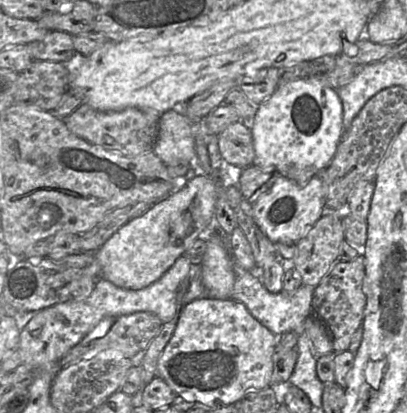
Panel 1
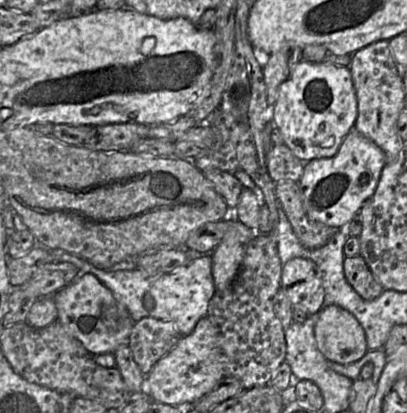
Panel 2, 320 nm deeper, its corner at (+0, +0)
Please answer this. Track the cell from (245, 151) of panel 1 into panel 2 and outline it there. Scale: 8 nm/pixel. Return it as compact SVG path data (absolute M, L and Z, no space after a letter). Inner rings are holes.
M274 145L266 153L268 174L275 182L292 180L296 183L303 174L304 165L286 145Z

